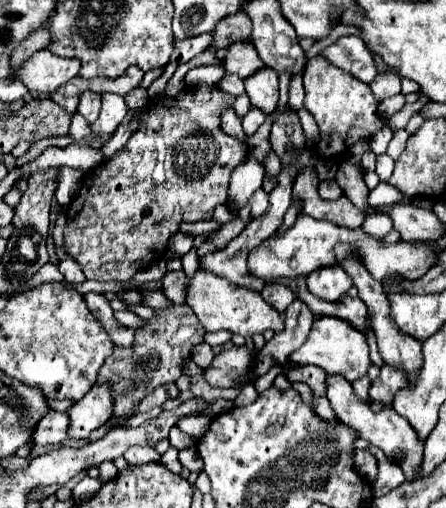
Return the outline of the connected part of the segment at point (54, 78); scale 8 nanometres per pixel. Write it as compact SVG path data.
M38 50L30 60L20 66L18 78L26 84L30 92L52 94L56 88L78 76L78 72L78 58L60 58L50 54L48 50Z

